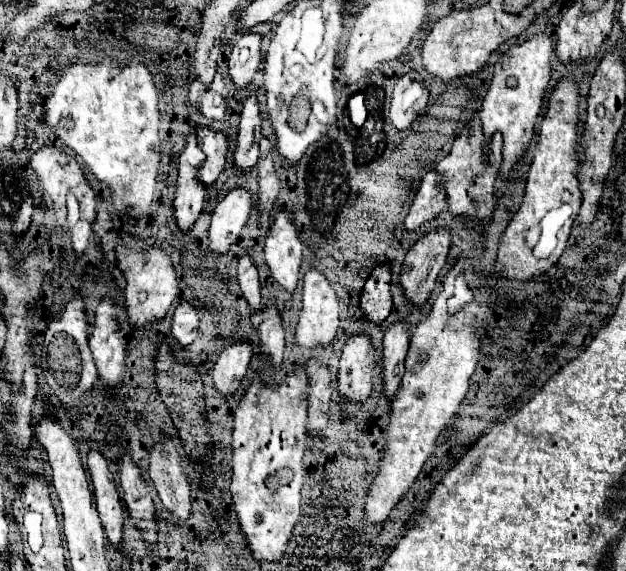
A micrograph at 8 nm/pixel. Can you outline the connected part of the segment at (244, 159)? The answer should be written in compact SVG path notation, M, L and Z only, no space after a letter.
M250 93L242 101L242 111L240 111L240 133L238 133L238 147L234 153L236 169L248 171L258 163L260 157L260 105L256 93Z

